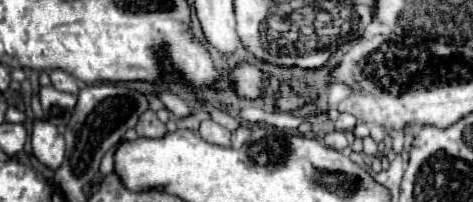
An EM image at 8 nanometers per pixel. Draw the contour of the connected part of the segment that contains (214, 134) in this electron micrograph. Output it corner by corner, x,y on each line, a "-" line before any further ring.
206,119
200,123
200,137
206,139
208,143
216,143
216,145
230,145
230,131
218,123
214,123
212,119

